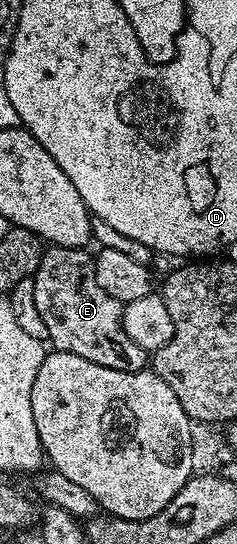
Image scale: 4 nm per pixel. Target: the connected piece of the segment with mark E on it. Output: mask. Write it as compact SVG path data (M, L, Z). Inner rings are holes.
M54 245L42 252L39 267L33 272L35 307L47 327L48 344L56 352L79 355L79 359L91 359L91 363L99 363L99 367L111 367L115 371L146 368L145 349L131 343L131 339L127 339L127 331L123 331L122 302L111 299L111 295L99 287L93 257L87 254L85 249Z

